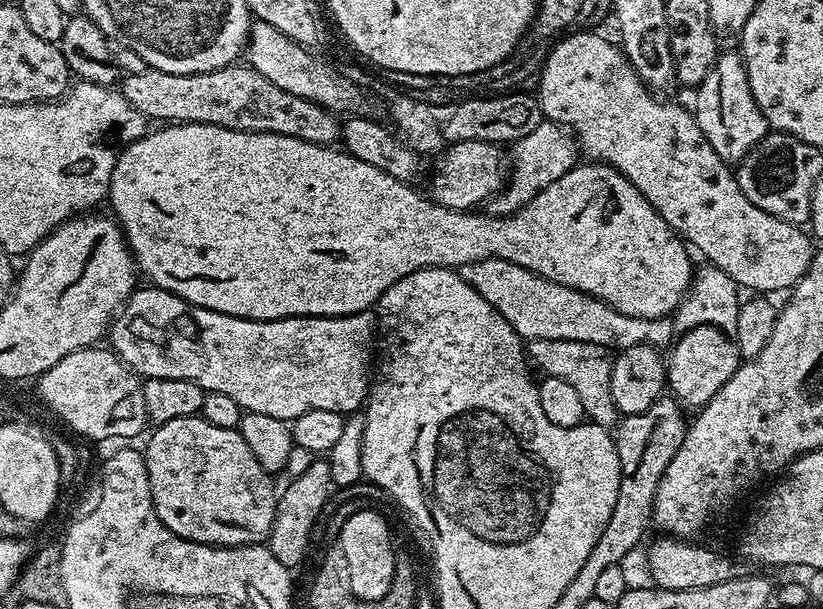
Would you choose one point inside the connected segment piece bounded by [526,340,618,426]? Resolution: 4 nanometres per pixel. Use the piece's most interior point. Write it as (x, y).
(588, 368)

